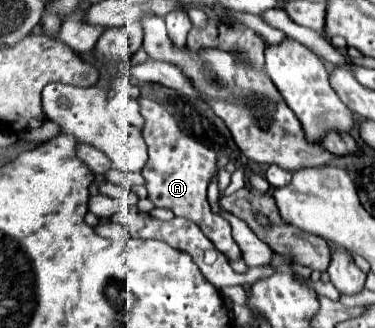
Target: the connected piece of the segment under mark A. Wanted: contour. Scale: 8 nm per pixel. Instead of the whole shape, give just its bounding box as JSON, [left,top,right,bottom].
[141,99,241,261]

